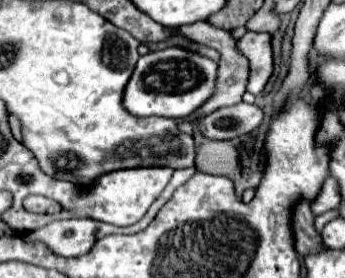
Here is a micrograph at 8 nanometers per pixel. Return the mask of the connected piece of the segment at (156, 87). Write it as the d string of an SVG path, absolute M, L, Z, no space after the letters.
M170 46L158 52L140 56L136 70L124 92L124 106L134 116L164 116L164 118L184 118L194 114L216 88L218 64L200 52L186 50L180 46Z

